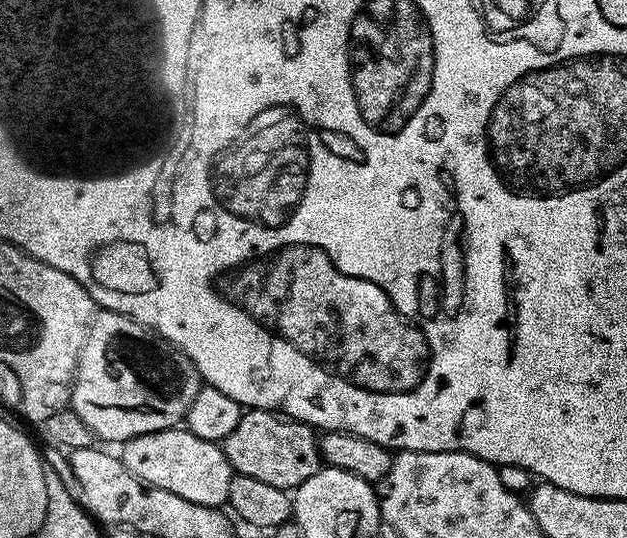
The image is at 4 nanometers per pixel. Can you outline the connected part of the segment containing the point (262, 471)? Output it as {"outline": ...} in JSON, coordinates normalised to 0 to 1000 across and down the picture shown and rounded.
{"outline":[[[396,760],[352,827],[373,879],[404,885],[404,892],[435,900],[435,907],[459,914],[486,900],[493,885],[512,872],[504,801],[486,784],[472,784],[429,762]]]}

